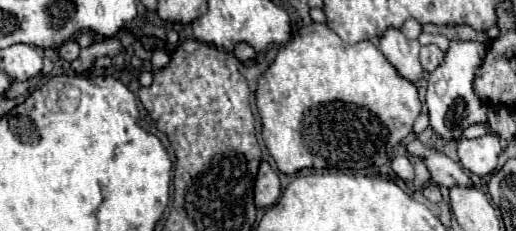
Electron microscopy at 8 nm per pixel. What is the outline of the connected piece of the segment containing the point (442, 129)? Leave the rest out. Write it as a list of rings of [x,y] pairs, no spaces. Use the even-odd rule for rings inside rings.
[[[451,41],[443,63],[429,75],[427,107],[433,131],[443,139],[459,139],[469,125],[487,123],[487,105],[473,93],[475,71],[485,57],[485,45],[479,41]]]

